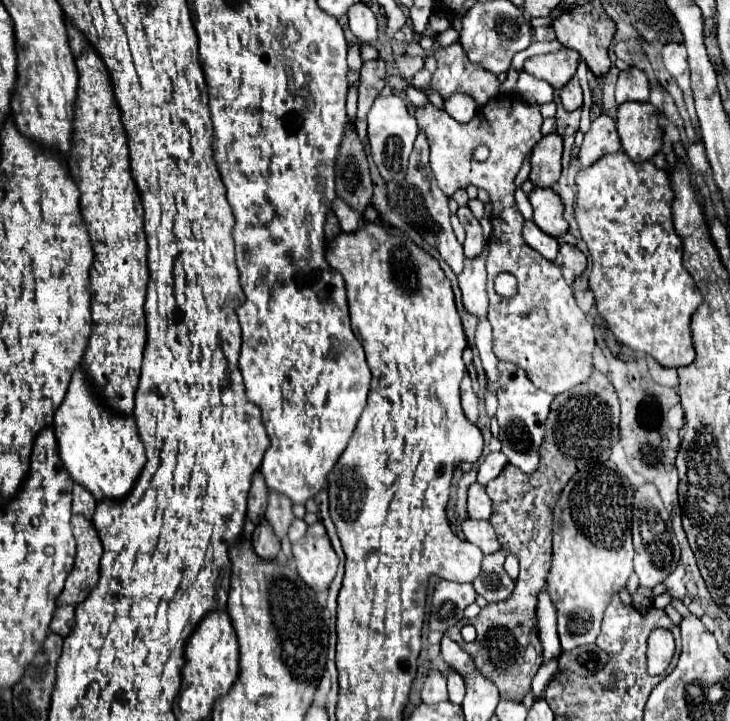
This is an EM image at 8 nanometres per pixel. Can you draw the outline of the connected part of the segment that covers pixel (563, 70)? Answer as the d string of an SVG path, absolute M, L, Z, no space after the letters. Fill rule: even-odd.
M564 49L558 53L546 53L546 55L536 55L524 61L524 71L548 81L554 89L560 89L568 83L570 77L574 77L576 67L578 67L580 55Z

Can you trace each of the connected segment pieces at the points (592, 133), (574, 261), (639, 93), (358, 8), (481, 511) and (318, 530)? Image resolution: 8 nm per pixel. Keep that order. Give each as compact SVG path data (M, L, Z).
M602 113L596 121L592 121L590 129L586 131L578 159L582 167L590 167L600 157L616 151L620 151L620 137L616 133L616 123L610 115Z
M562 245L560 247L560 263L574 271L574 275L582 275L586 269L586 257L584 253L574 245Z
M630 67L628 71L620 71L618 83L616 83L616 103L622 105L626 101L638 101L646 103L650 95L648 77L642 69Z
M358 3L348 11L348 17L350 17L350 31L358 37L360 43L374 45L378 41L378 21L370 7Z
M474 483L468 489L468 517L470 519L490 519L492 503L484 491L484 485Z
M322 523L310 525L306 535L292 545L292 553L300 579L316 593L326 591L338 569L338 555Z

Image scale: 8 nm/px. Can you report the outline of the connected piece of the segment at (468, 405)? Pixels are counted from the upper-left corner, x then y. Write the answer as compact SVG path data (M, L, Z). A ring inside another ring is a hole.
M464 377L462 387L460 387L460 393L462 393L462 409L464 409L466 417L468 417L468 421L476 423L478 421L478 397L472 391L470 377Z

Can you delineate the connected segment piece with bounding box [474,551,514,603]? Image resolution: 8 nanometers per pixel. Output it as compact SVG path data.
M496 551L494 555L486 555L482 561L482 573L474 579L474 589L488 603L504 601L514 591L514 581L508 575L492 575L492 557L506 557L506 551Z

